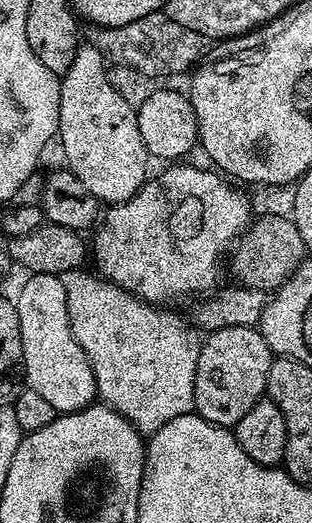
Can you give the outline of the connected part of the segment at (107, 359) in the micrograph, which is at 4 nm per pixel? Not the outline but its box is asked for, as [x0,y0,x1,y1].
[60,269,204,437]

